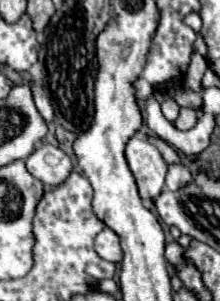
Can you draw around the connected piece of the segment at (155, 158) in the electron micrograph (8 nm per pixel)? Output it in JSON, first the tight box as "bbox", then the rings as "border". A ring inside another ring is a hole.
{"bbox":[126,136,168,200],"border":[[[132,136],[126,144],[126,160],[136,178],[142,200],[154,200],[162,192],[168,172],[168,164],[160,152],[146,138]]]}

